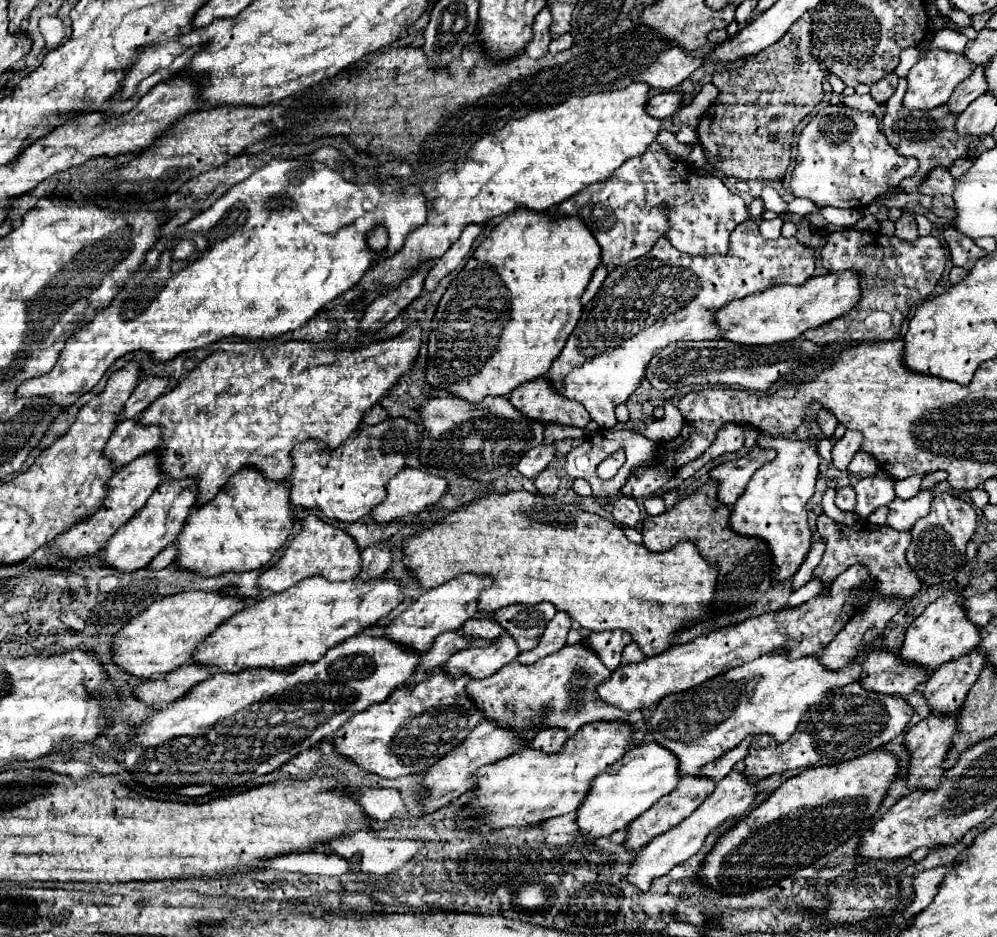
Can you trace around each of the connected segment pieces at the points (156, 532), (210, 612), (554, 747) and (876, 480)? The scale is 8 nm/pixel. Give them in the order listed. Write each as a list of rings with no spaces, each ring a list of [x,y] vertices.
[[[192,479],[180,481],[162,481],[146,505],[108,541],[102,551],[100,565],[112,567],[116,571],[138,571],[144,569],[160,551],[164,551],[170,543],[180,535],[190,509],[196,503],[196,483]]]
[[[180,591],[176,595],[154,601],[146,611],[132,617],[112,639],[112,663],[124,673],[152,679],[156,675],[170,673],[192,659],[196,647],[236,611],[244,609],[244,603],[236,597],[222,597],[210,591]]]
[[[548,729],[534,739],[532,747],[542,753],[560,753],[566,741],[568,741],[568,735],[564,733],[564,729]]]
[[[878,471],[870,479],[860,479],[856,489],[856,509],[854,513],[862,519],[866,519],[870,513],[874,513],[878,507],[888,505],[894,499],[894,483],[884,471]]]

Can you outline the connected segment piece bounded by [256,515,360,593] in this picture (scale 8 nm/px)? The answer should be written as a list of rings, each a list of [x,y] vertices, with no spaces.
[[[308,515],[302,521],[302,531],[290,541],[288,549],[278,559],[278,563],[260,575],[256,587],[282,593],[306,577],[322,575],[328,581],[352,581],[358,577],[358,573],[360,573],[360,549],[356,541],[346,531],[336,529],[314,515]]]

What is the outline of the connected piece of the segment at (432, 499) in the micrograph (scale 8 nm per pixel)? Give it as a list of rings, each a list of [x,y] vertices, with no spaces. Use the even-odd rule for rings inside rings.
[[[402,469],[386,485],[386,499],[372,509],[372,521],[392,523],[434,505],[448,491],[446,479],[420,469]]]

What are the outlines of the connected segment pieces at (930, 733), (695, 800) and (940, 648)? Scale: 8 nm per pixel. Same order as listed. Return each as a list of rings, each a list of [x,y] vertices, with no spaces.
[[[928,715],[922,719],[918,725],[914,725],[906,735],[904,735],[904,747],[910,753],[910,763],[908,763],[908,787],[918,789],[918,791],[930,791],[940,785],[940,777],[944,775],[944,769],[940,767],[942,761],[946,759],[946,753],[950,749],[950,739],[956,733],[956,717],[936,717]]]
[[[682,777],[678,781],[676,789],[672,793],[668,793],[668,797],[662,797],[656,805],[652,805],[652,809],[648,809],[648,813],[644,813],[644,817],[638,817],[636,821],[632,821],[632,825],[628,827],[626,839],[624,839],[624,847],[630,851],[642,849],[650,839],[654,839],[660,833],[666,833],[668,829],[678,825],[714,791],[712,787],[714,787],[714,783],[708,777]]]
[[[948,591],[944,597],[934,601],[918,619],[914,619],[906,631],[906,639],[898,659],[904,663],[924,667],[928,671],[936,671],[942,663],[954,661],[970,653],[980,643],[980,635],[978,627],[964,617],[964,609],[960,609],[958,601],[960,601],[958,591]]]

